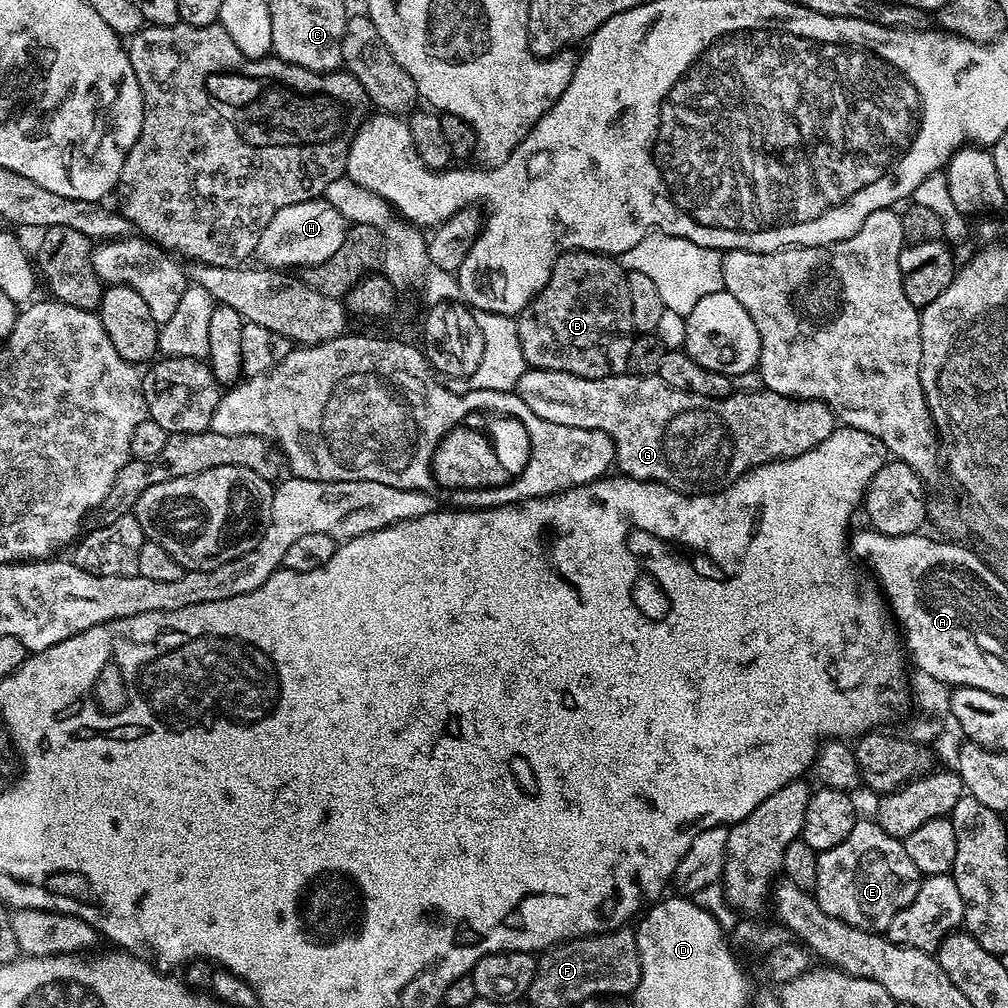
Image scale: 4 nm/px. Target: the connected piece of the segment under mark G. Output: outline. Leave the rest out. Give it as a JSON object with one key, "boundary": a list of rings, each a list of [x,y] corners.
{"boundary":[[[528,368],[521,374],[518,385],[518,394],[526,406],[538,414],[538,418],[558,422],[558,426],[578,426],[606,433],[616,447],[615,467],[621,468],[624,476],[635,480],[654,480],[677,490],[700,489],[708,494],[731,488],[735,480],[743,478],[759,464],[771,464],[773,460],[789,460],[798,454],[806,454],[806,450],[814,450],[822,442],[831,440],[833,432],[837,431],[835,414],[821,400],[797,400],[795,396],[759,391],[736,390],[731,396],[719,400],[674,390],[674,386],[662,382],[657,375],[625,374],[595,380],[545,368]]]}

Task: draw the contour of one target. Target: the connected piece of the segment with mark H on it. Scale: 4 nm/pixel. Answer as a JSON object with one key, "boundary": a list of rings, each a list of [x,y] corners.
{"boundary":[[[326,199],[294,202],[294,206],[282,206],[282,210],[270,218],[270,226],[266,226],[258,238],[254,256],[261,265],[277,270],[315,268],[338,254],[338,246],[342,246],[349,227],[349,221],[338,214],[338,210],[334,210],[334,206],[330,206]]]}

